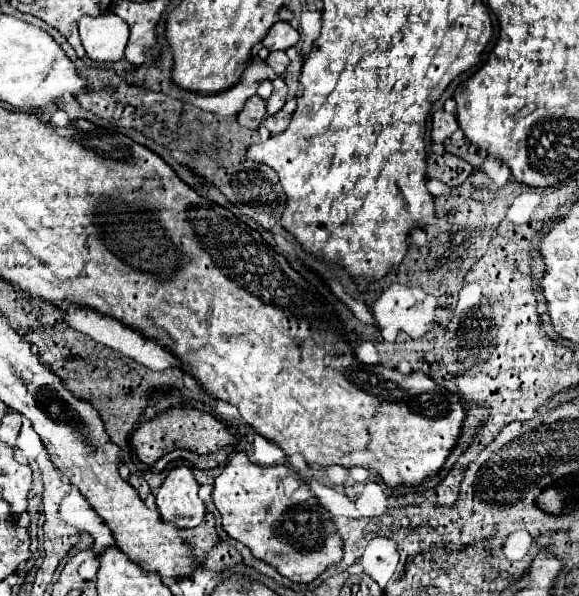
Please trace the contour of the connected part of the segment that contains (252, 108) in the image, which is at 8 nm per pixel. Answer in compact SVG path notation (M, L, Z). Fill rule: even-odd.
M254 95L246 101L244 109L238 113L238 123L246 129L258 129L264 115L266 115L266 103L258 95Z

